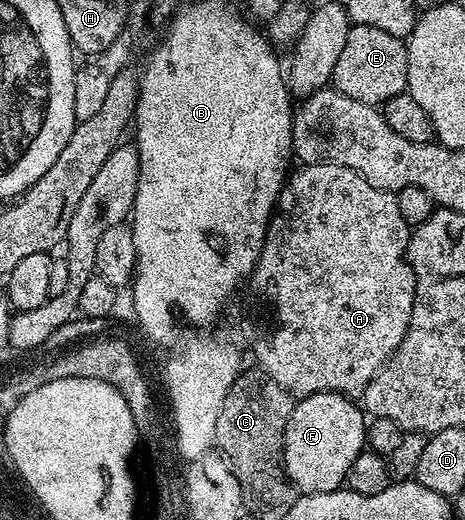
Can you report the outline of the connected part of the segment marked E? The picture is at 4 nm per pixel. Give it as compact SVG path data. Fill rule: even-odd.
M355 24L348 30L344 51L336 61L332 86L356 102L381 106L406 91L408 82L408 54L403 40L380 30L377 26Z

